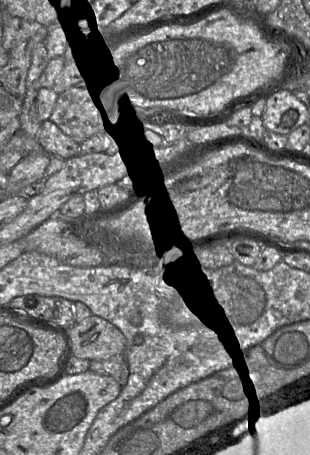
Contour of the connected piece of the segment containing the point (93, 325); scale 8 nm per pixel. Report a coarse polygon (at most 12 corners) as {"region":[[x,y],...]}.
{"region":[[91,315],[69,328],[73,356],[124,356],[126,338]]}

